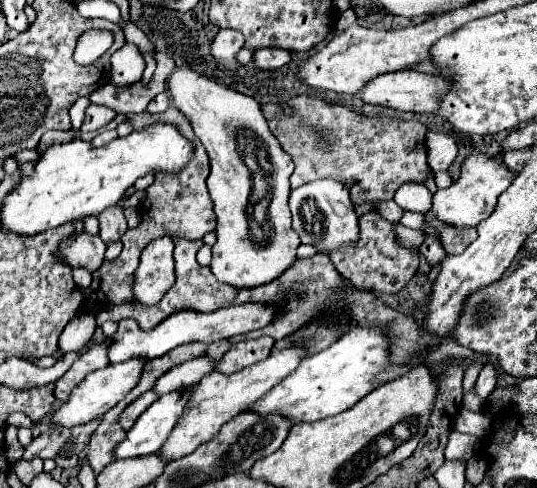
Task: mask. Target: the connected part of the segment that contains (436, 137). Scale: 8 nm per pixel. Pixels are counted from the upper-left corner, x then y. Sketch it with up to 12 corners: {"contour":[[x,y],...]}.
{"contour":[[426,134],[432,172],[446,172],[458,154],[454,138]]}

